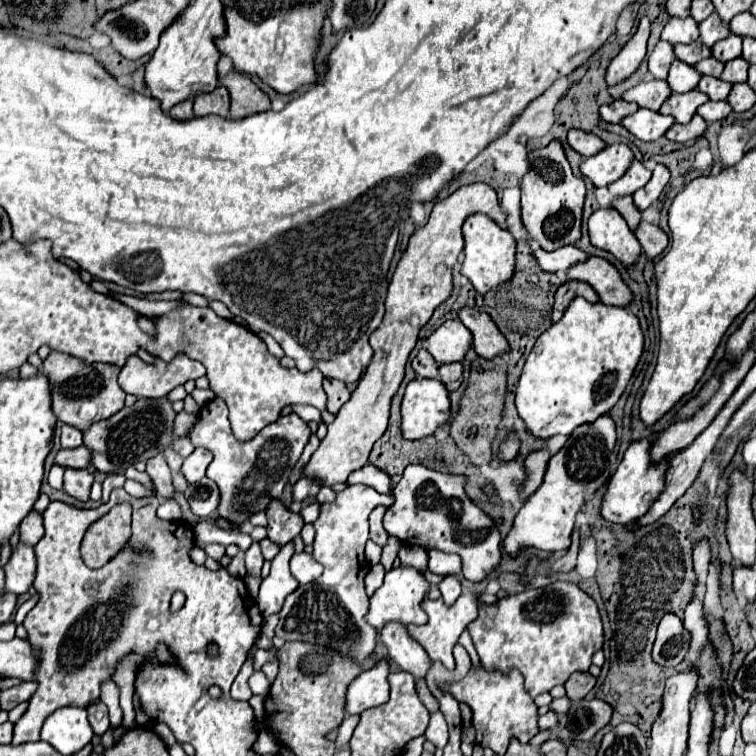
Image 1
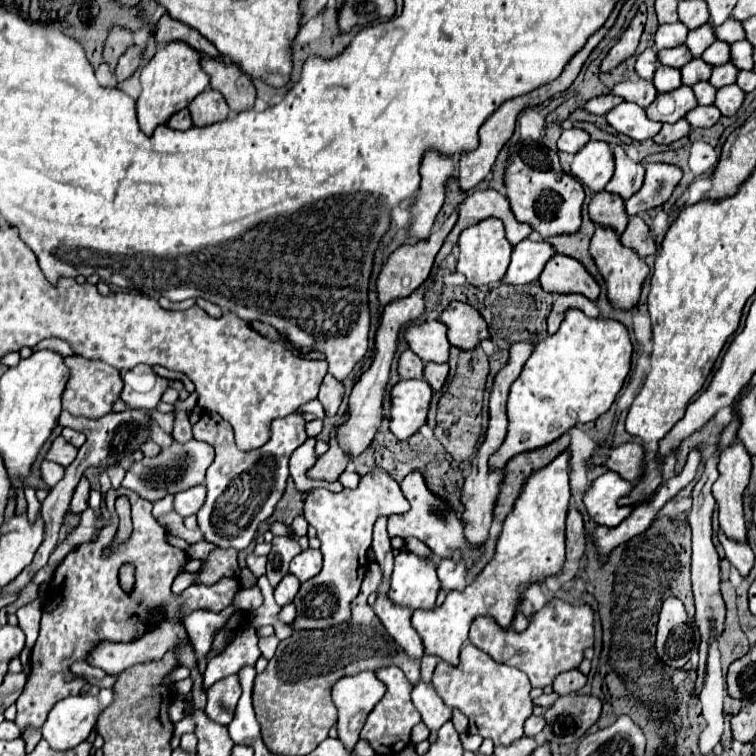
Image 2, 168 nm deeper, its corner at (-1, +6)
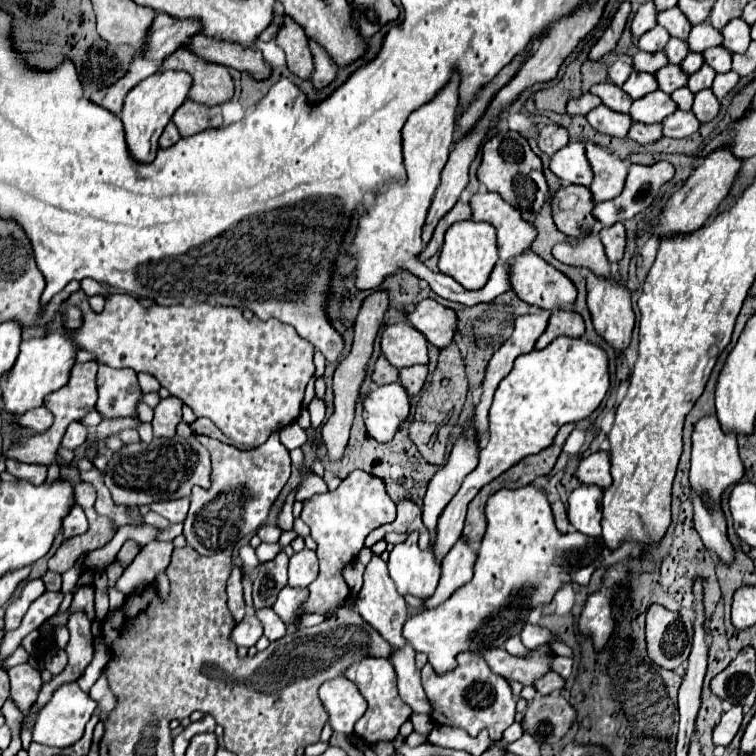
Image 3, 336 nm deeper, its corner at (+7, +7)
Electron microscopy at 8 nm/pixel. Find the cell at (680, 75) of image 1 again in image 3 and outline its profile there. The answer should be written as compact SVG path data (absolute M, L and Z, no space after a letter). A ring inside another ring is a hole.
M631 72L631 76L625 80L625 84L621 86L625 94L629 94L633 100L657 90L657 82L653 80L653 74L645 74L645 72Z

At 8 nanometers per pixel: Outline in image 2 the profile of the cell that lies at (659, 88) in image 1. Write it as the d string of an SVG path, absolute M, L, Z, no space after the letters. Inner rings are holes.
M627 79L623 83L617 83L611 93L623 97L625 101L633 101L641 107L649 107L659 95L653 81L645 81L645 79Z

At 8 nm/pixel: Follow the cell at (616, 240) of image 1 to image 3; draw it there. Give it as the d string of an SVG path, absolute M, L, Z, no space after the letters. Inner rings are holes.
M587 274L587 306L591 312L591 320L595 332L613 346L613 350L623 352L631 342L631 332L635 324L635 314L631 308L631 290L623 288L615 278L613 280L597 280L595 276Z

